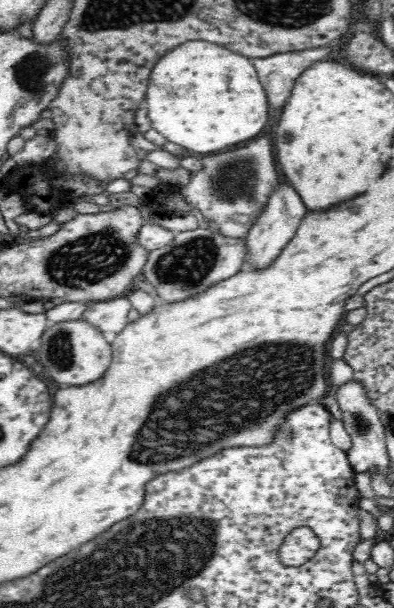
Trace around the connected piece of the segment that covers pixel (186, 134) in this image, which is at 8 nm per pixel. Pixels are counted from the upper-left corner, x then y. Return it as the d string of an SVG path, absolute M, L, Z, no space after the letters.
M189 40L181 46L171 48L169 54L165 54L153 66L144 99L152 128L161 132L169 142L189 152L201 152L201 154L219 152L225 150L227 146L235 146L239 142L257 136L265 128L269 116L267 96L249 58L229 52L223 46L201 42L201 40L193 40L193 42Z

